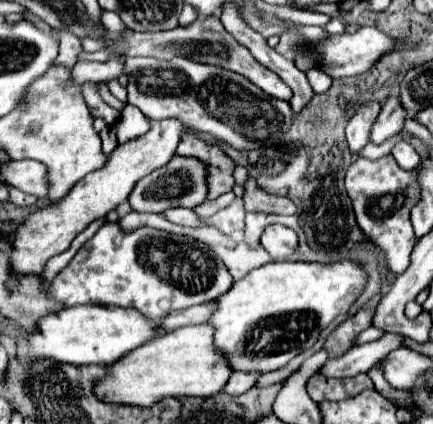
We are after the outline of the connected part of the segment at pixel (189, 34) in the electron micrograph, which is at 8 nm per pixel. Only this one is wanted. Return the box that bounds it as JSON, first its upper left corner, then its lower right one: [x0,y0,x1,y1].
[119,17,291,101]

